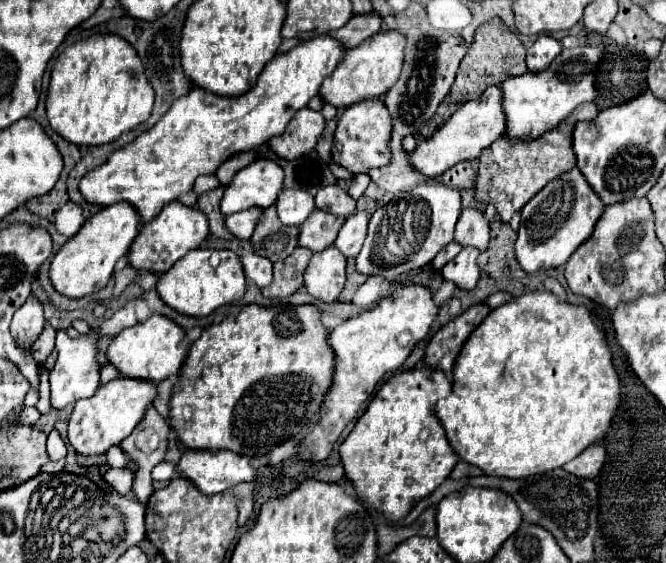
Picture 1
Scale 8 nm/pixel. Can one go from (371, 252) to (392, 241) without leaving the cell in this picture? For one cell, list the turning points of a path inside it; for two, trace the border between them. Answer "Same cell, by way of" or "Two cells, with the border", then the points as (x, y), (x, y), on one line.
Same cell, by way of (388, 256), (400, 258)

